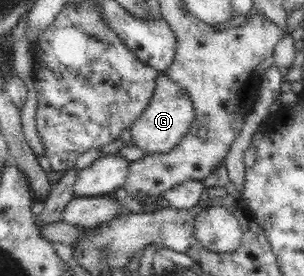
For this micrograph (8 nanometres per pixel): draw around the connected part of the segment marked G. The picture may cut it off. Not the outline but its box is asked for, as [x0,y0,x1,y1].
[130,73,195,155]

